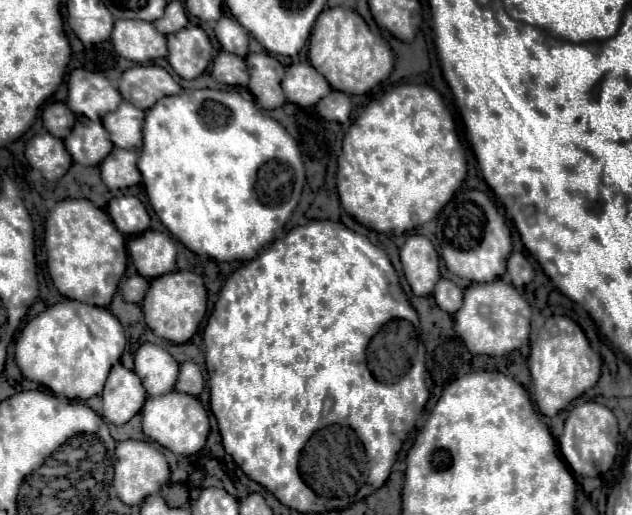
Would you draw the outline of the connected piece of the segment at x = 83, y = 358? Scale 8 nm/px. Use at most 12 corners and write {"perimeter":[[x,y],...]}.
{"perimeter":[[62,300],[16,364],[70,400],[102,394],[126,346],[109,309]]}

